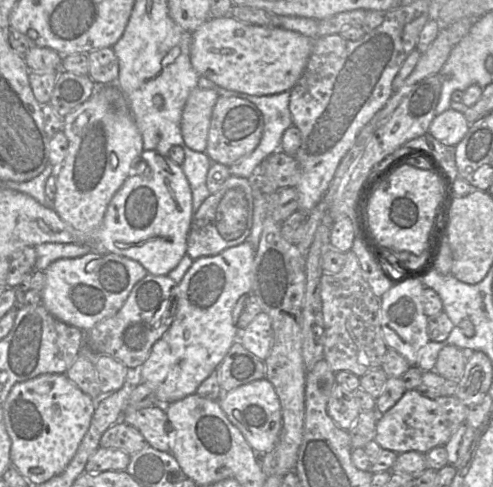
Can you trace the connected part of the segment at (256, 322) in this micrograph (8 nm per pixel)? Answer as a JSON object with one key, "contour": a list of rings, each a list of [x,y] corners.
{"contour":[[[259,313],[244,330],[238,330],[236,341],[261,361],[265,361],[273,343],[273,329],[269,315]]]}

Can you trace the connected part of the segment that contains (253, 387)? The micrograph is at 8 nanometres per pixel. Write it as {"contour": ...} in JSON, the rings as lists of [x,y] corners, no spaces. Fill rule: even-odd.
{"contour":[[[267,378],[223,392],[217,401],[229,421],[240,430],[254,451],[266,453],[275,448],[282,429],[282,412],[279,397]]]}

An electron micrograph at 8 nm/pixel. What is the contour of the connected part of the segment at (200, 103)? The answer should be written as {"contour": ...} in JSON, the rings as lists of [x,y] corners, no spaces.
{"contour":[[[196,87],[183,108],[182,136],[185,144],[196,152],[206,152],[212,112],[219,97],[215,90]]]}

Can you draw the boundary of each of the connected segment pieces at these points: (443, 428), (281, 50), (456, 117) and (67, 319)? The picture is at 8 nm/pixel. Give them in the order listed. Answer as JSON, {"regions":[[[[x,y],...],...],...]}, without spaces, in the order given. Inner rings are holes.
{"regions":[[[[406,390],[393,407],[379,414],[374,440],[382,449],[397,454],[408,451],[427,453],[436,446],[444,446],[459,426],[466,423],[467,408],[456,396],[430,399],[417,390]]],[[[231,15],[221,18],[210,17],[194,32],[190,60],[200,77],[231,91],[264,96],[290,91],[302,76],[314,45],[314,40],[280,26],[259,26],[237,20]]],[[[448,109],[433,118],[428,133],[442,144],[455,147],[467,134],[469,127],[461,112]]],[[[93,251],[78,258],[55,260],[43,272],[45,286],[41,291],[41,304],[54,317],[83,332],[116,314],[133,287],[148,275],[148,271],[135,260],[113,253]]]]}

